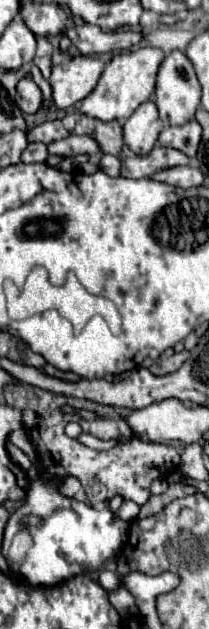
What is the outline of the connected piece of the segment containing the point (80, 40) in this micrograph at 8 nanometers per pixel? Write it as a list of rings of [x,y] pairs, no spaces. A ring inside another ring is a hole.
[[[72,20],[70,28],[62,32],[72,40],[72,44],[82,52],[82,54],[102,54],[102,52],[112,52],[112,50],[128,50],[142,42],[146,38],[144,32],[134,32],[134,30],[120,30],[120,32],[102,32],[98,26],[82,24],[80,20]]]

